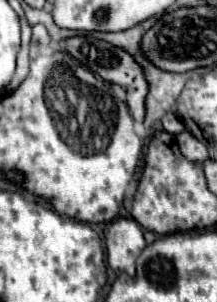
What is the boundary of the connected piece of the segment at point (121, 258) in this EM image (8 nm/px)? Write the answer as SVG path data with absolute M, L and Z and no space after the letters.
M115 219L105 233L107 263L115 271L135 275L135 261L145 249L143 229L133 219Z

